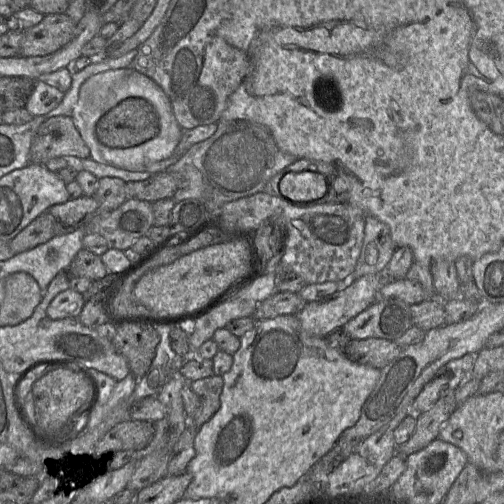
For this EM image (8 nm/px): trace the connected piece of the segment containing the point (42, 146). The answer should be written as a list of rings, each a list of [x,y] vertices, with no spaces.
[[[69,116],[46,119],[36,131],[31,147],[30,162],[45,164],[49,159],[64,157],[75,164],[90,158],[90,150]]]

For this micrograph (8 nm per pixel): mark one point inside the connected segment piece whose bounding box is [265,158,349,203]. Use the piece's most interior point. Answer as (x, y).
(338, 187)

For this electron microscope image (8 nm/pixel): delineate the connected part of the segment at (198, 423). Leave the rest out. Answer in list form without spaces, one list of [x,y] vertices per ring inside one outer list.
[[[212,375],[189,382],[189,386],[200,399],[200,408],[190,420],[191,425],[200,428],[208,422],[220,408],[223,388],[222,376]]]

